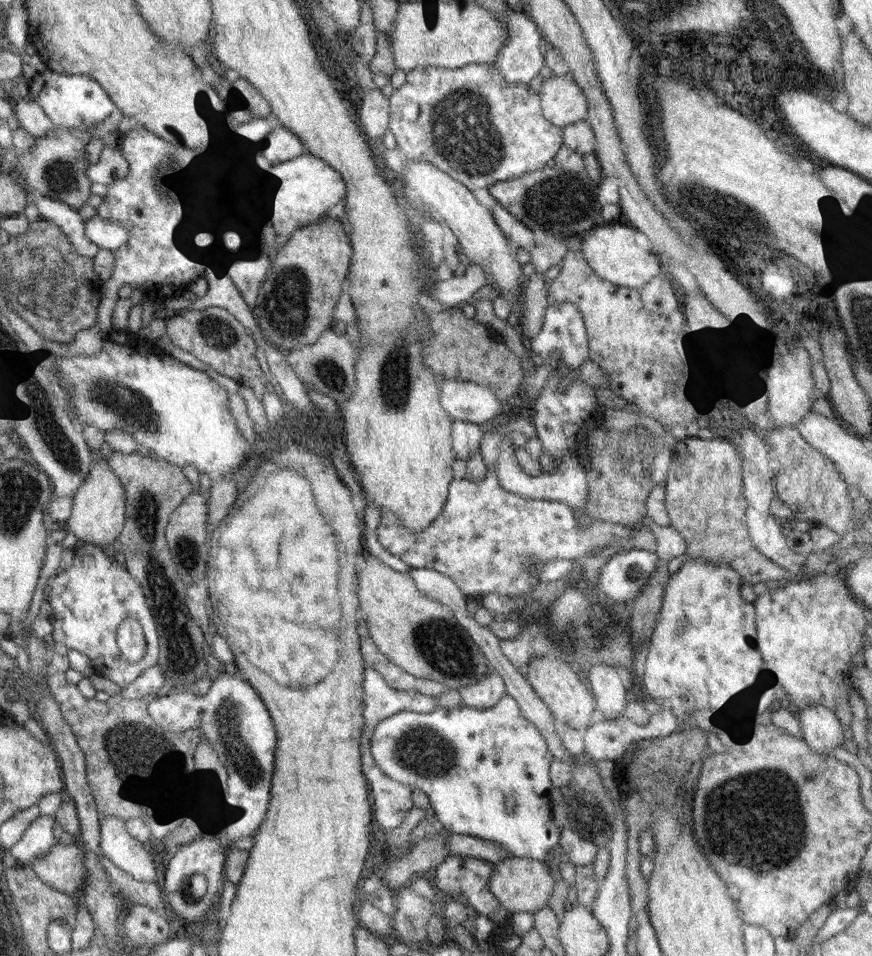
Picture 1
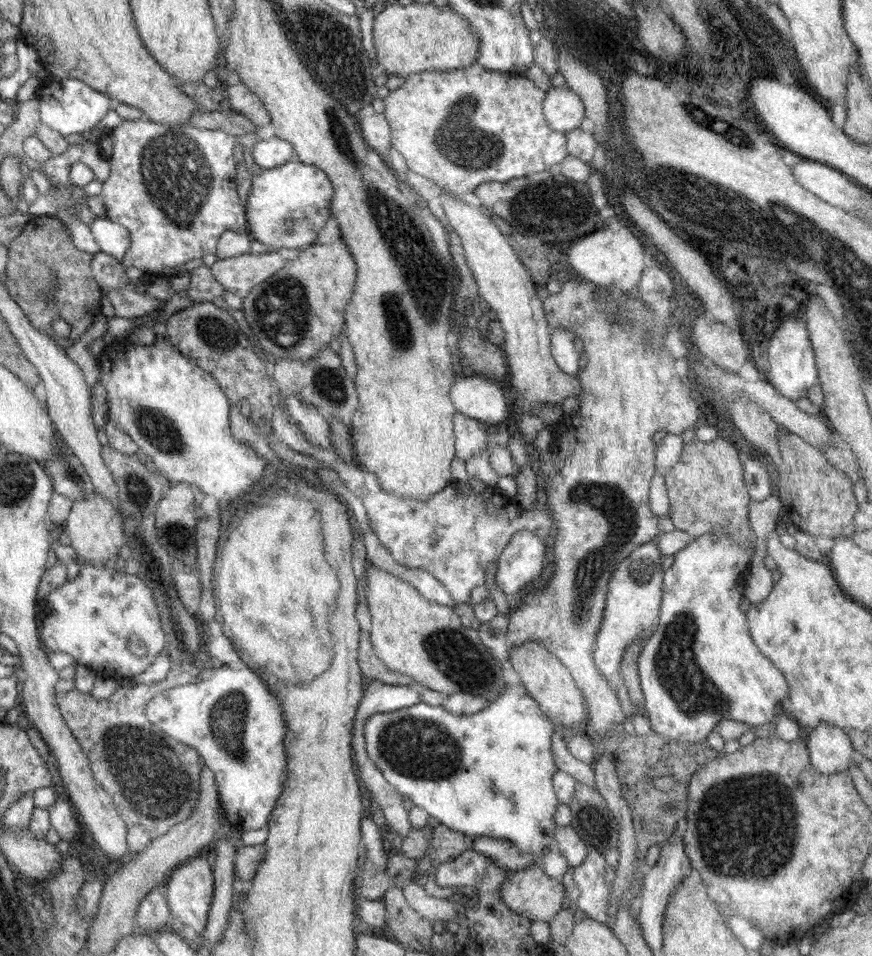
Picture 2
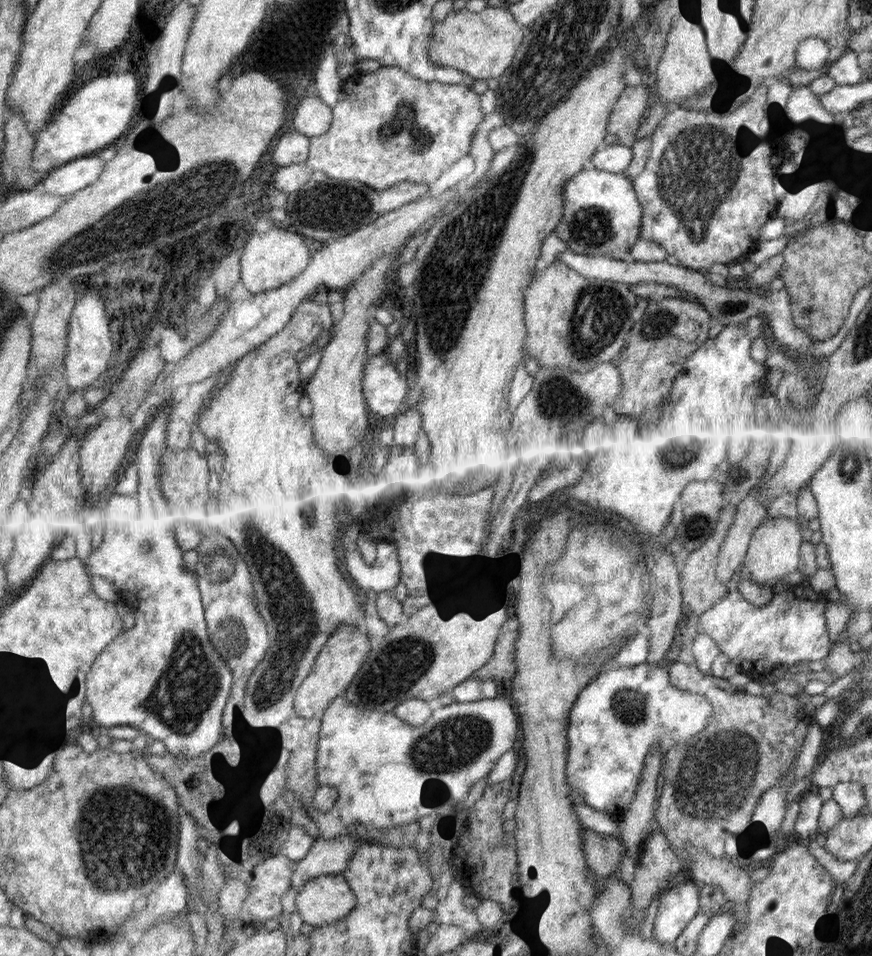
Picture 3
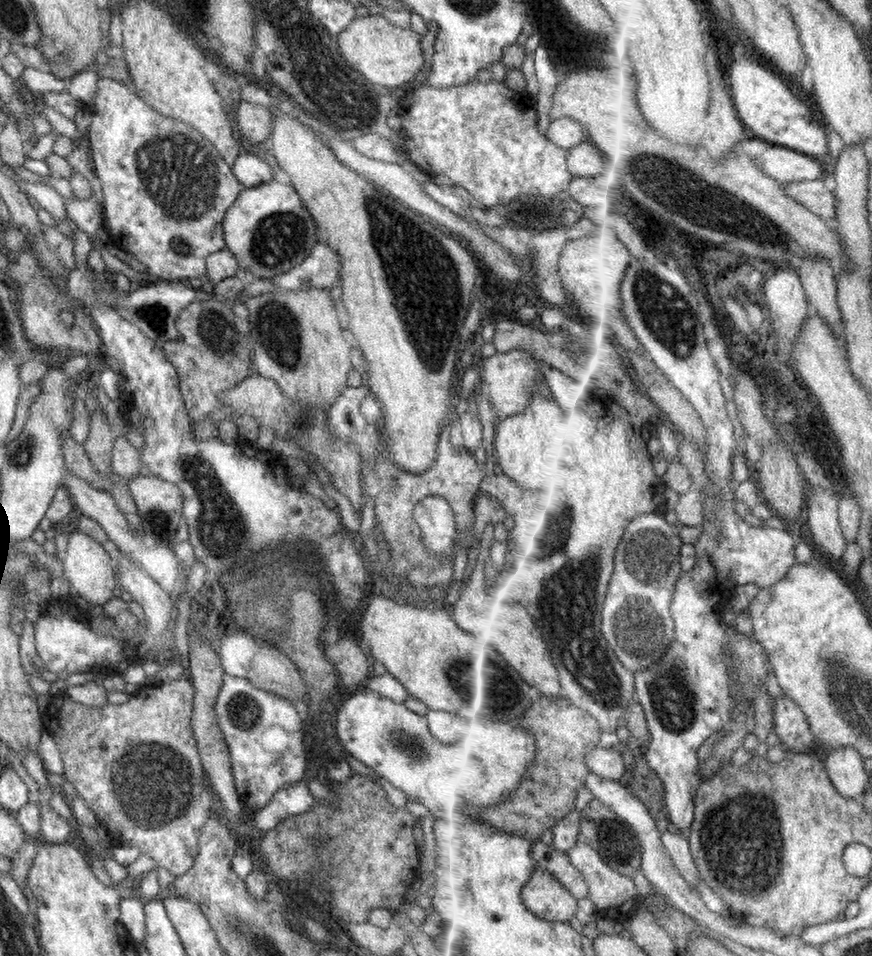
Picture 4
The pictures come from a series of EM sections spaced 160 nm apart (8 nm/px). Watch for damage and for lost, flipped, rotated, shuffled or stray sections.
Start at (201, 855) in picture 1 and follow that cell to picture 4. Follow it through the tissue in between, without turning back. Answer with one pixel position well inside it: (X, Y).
(192, 923)

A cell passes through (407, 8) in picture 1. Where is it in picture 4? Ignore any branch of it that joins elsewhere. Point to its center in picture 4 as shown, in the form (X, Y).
(379, 50)

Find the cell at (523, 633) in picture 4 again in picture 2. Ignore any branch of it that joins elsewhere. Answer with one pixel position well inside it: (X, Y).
(546, 679)

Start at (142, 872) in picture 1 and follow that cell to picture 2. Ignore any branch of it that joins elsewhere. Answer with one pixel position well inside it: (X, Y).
(2, 549)

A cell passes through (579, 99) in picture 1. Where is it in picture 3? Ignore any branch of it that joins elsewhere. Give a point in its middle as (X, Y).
(312, 119)

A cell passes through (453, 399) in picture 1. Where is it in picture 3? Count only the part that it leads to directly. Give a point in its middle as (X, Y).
(385, 393)

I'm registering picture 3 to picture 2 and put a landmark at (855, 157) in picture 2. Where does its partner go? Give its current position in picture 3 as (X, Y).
(21, 157)

